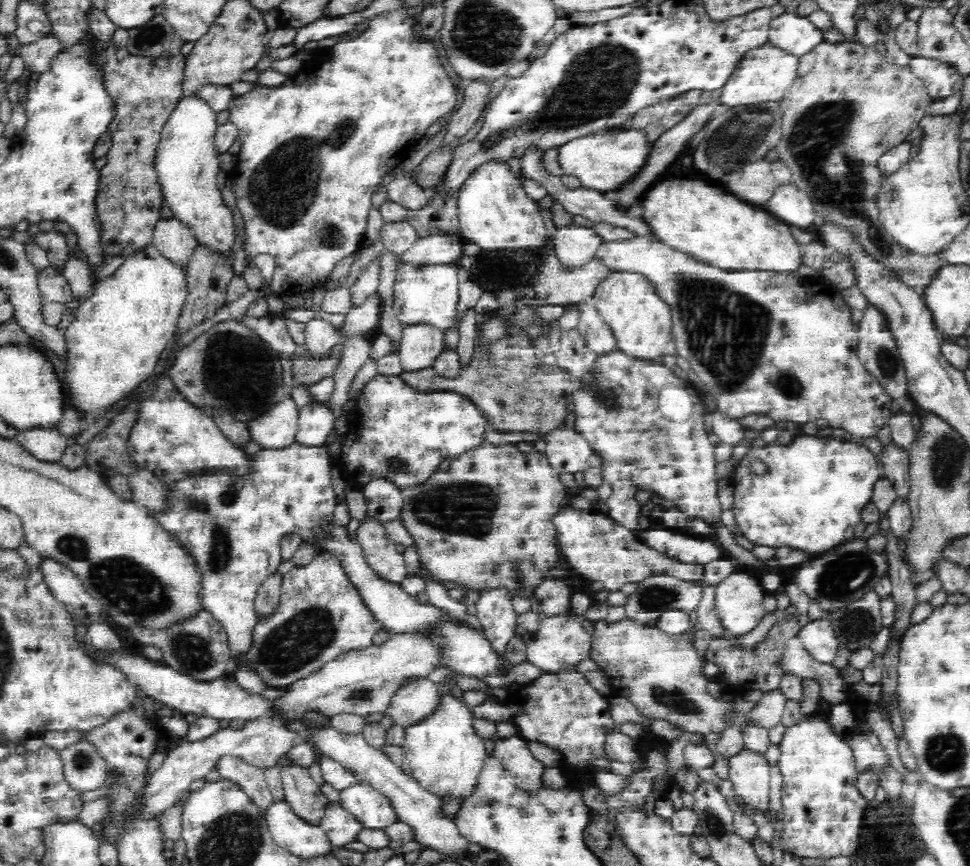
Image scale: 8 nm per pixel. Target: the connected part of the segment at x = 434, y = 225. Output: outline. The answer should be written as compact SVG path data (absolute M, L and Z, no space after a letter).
M439 185L429 191L427 201L416 209L407 209L405 219L414 225L419 237L434 233L459 233L459 191L450 192Z

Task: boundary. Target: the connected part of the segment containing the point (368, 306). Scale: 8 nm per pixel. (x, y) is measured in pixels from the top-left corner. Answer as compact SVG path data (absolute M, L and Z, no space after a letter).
M376 291L366 297L359 305L353 306L346 314L342 329L346 333L358 336L375 332L379 324L380 310L382 310L381 298L380 291Z

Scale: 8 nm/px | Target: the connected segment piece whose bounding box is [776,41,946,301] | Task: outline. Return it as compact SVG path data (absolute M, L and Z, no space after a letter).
M822 42L811 52L799 57L799 68L794 83L785 92L779 103L782 112L781 139L778 141L778 156L791 171L791 183L806 192L813 204L813 224L822 228L831 224L851 236L861 251L881 264L891 277L910 290L917 292L926 301L926 290L942 266L946 257L942 253L920 256L902 248L883 227L879 219L876 193L884 176L878 167L879 158L891 148L905 141L906 136L918 127L927 108L934 102L923 81L909 66L888 64L885 55L877 54L870 46L855 42Z

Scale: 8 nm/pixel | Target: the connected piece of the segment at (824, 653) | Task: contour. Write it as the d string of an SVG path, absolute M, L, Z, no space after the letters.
M824 616L821 619L808 620L800 627L797 637L804 650L816 661L830 664L836 658L839 646L834 631Z

